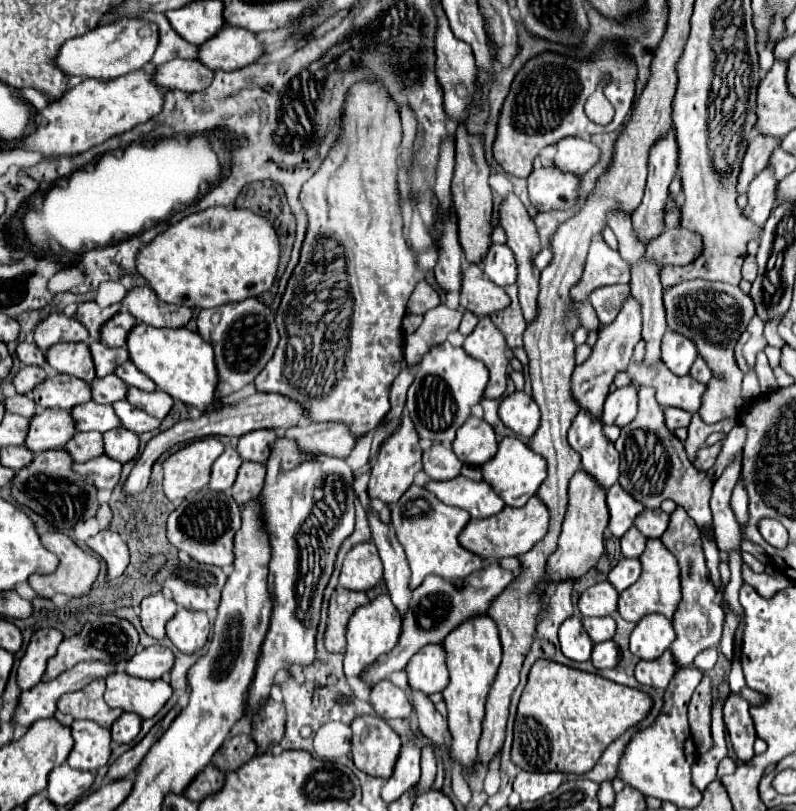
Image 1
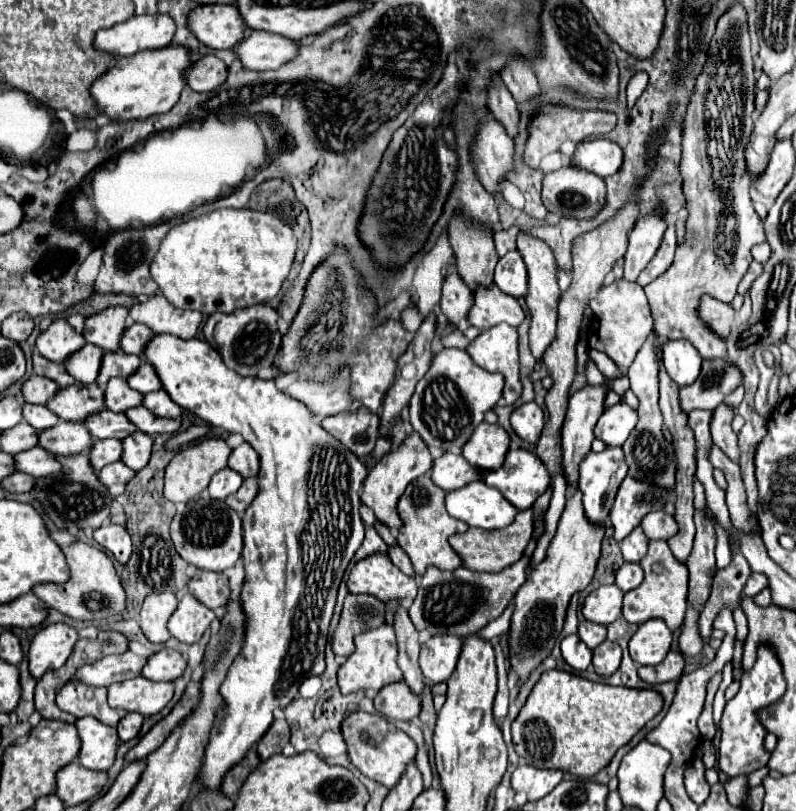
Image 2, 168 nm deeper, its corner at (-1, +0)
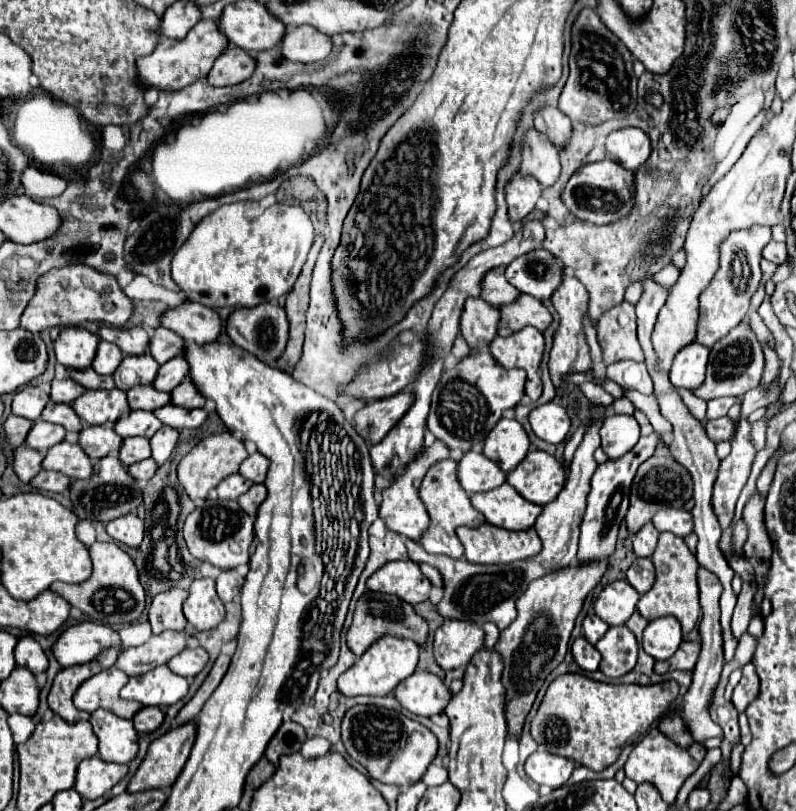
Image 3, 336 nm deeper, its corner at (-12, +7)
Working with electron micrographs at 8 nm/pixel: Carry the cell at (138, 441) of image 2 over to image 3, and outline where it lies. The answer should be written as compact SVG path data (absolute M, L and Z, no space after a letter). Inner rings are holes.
M162 427L152 439L150 439L150 445L152 445L152 459L158 461L160 465L172 455L176 443L178 443L178 429L172 429L172 427Z

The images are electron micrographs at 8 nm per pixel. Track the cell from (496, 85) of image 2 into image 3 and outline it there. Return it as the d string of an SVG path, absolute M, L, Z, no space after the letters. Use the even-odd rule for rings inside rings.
M532 129L526 135L526 145L522 151L522 175L534 177L540 185L552 187L560 177L560 159L554 145L546 145L538 131Z

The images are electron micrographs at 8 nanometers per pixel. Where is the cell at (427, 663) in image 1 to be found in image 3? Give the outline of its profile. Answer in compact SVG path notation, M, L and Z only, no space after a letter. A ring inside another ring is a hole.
M446 619L434 635L434 657L442 669L466 667L484 645L482 627L472 621Z

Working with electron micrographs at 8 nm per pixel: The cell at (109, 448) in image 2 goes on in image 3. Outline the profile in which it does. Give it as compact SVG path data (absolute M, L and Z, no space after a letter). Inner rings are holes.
M128 437L124 439L124 445L120 449L120 461L124 467L130 467L132 463L150 459L150 441L142 437Z

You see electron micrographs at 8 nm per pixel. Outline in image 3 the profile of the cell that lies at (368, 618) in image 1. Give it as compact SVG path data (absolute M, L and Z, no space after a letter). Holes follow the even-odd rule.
M382 637L378 639L356 665L352 665L346 673L338 679L338 691L344 697L358 697L358 695L374 695L384 697L394 691L394 687L410 677L418 665L418 651L420 647L414 641L406 641L400 637Z

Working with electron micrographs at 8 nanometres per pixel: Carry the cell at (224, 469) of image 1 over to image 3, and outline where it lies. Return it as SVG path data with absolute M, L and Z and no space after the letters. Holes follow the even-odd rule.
M234 473L234 475L226 477L224 481L220 481L220 485L216 487L216 491L218 491L218 497L220 497L220 499L238 499L238 497L244 495L250 487L252 487L250 481L242 479L240 473Z

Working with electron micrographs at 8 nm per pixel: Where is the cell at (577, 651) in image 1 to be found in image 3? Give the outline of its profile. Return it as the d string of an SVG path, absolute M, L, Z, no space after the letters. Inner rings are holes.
M578 637L578 639L572 643L570 649L572 649L574 661L578 663L580 669L584 669L584 671L596 671L596 669L598 669L598 663L600 663L598 651L596 651L594 645L590 645L584 637Z

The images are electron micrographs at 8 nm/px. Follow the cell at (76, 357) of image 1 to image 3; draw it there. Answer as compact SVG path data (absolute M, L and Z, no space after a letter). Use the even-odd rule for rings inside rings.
M102 341L98 345L98 353L96 353L92 369L100 375L112 375L118 369L120 363L122 363L122 351L116 345L110 345L108 341Z

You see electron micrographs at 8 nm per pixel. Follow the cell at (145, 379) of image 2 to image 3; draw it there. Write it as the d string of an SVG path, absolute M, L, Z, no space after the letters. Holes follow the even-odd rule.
M174 357L174 361L168 361L160 367L158 377L154 381L154 387L158 391L166 391L170 393L176 385L180 385L190 373L190 365L184 357Z

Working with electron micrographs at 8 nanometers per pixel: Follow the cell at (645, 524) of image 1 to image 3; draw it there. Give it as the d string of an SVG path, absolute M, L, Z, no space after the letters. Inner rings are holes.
M662 509L662 513L654 515L652 523L658 531L670 531L678 537L686 537L694 529L692 515L686 509Z

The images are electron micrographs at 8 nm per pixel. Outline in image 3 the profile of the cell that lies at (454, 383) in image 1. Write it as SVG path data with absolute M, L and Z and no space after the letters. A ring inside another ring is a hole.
M472 353L442 375L432 395L428 429L450 449L462 449L466 453L474 443L482 443L486 439L500 421L502 411L514 409L520 403L524 397L524 383L526 373L520 369L504 369L490 353Z

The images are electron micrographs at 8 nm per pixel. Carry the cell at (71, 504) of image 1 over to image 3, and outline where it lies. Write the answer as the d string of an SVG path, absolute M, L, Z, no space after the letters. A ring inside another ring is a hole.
M110 453L110 457L104 457L94 465L94 475L86 481L72 481L70 485L70 501L74 505L74 511L80 519L90 519L90 521L100 521L108 523L116 517L134 513L138 505L142 503L142 491L136 489L134 477L128 473L128 469L120 463L118 453Z

